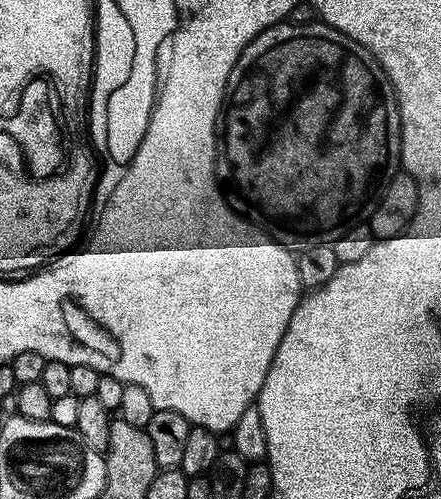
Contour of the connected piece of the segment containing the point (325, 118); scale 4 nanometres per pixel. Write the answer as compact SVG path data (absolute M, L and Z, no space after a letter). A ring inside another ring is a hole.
M289 22L281 23L274 28L267 28L258 34L244 47L234 70L228 79L228 88L224 92L222 105L222 139L218 144L218 155L214 169L225 200L237 216L263 230L271 239L283 244L286 248L303 250L316 244L336 243L349 228L356 228L362 223L371 221L374 210L390 182L401 171L400 159L400 107L396 104L396 92L382 66L370 53L367 47L354 42L346 34L328 24L295 26Z

